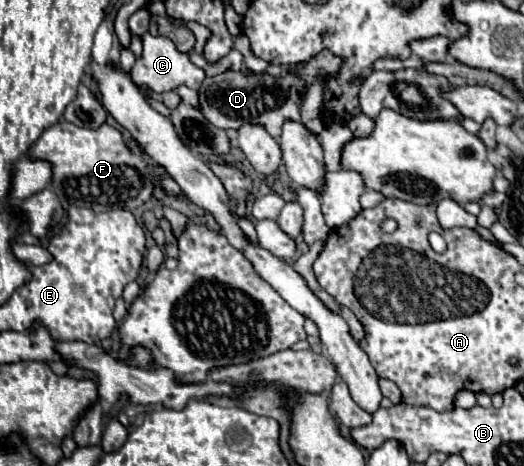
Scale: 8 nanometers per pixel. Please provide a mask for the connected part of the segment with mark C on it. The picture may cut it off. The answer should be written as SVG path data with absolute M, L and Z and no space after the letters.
M146 33L142 37L144 41L144 53L140 59L136 59L134 67L132 67L132 81L142 87L142 85L148 85L152 91L156 93L164 93L164 91L174 91L178 89L180 85L186 85L190 89L200 89L206 73L204 69L196 67L188 53L182 53L176 49L176 45L168 39L168 37L152 37L150 33Z

